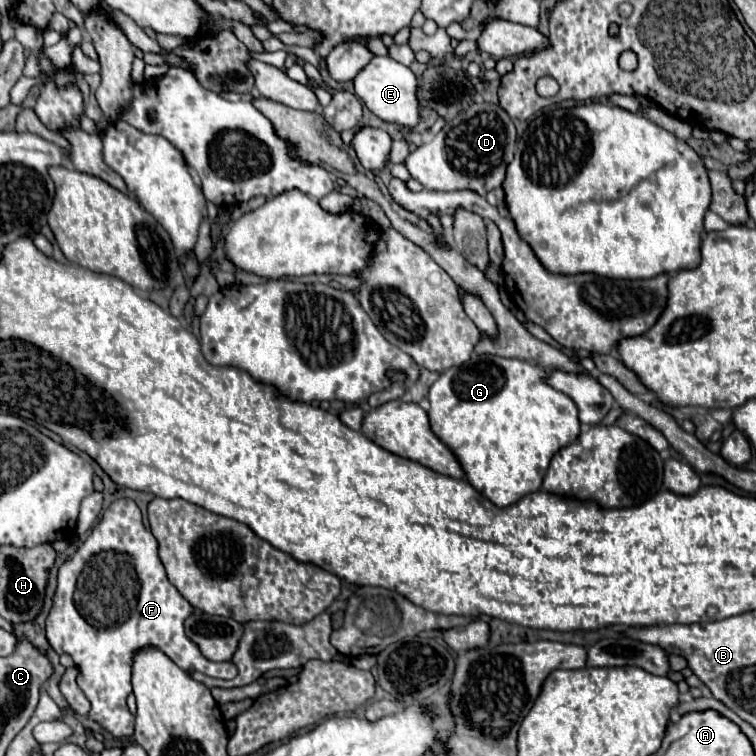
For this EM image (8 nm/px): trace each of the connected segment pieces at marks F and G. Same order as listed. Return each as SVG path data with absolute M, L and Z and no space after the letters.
M131 498L115 500L99 520L99 524L91 530L89 538L79 546L75 556L71 556L59 568L59 584L53 598L53 606L47 618L47 640L57 654L69 654L79 670L77 686L83 690L87 700L91 702L91 710L87 718L97 722L105 732L115 738L131 738L133 736L133 714L127 708L127 694L131 694L131 662L133 654L141 646L157 646L161 648L179 668L185 672L203 672L213 678L235 678L237 668L233 662L209 662L183 632L183 620L191 614L189 602L181 598L177 588L167 580L165 568L161 566L157 554L157 540L143 526L141 510Z
M483 354L483 356L473 356L467 364L463 366L453 366L445 372L439 374L439 378L433 382L433 386L429 388L429 420L431 420L431 430L433 434L455 454L455 458L459 460L463 472L465 472L465 478L469 480L469 484L481 494L485 496L487 500L491 500L495 506L499 508L505 508L505 506L511 506L515 504L519 498L523 498L525 494L531 494L533 490L539 490L541 488L541 482L543 482L543 476L545 476L545 470L553 458L553 454L561 448L565 448L569 442L573 442L577 436L579 436L579 418L577 418L577 406L575 402L555 390L553 386L549 386L545 380L545 372L537 366L537 364L529 364L525 360L519 360L519 358L501 358L501 356L491 356L491 354Z

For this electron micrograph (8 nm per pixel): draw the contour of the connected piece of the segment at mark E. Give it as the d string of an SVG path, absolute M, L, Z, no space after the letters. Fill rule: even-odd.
M373 56L371 62L365 68L361 68L361 72L353 78L353 86L355 94L363 100L363 104L379 118L399 124L403 128L411 128L419 122L419 106L415 94L417 78L407 66L393 60L391 56Z

